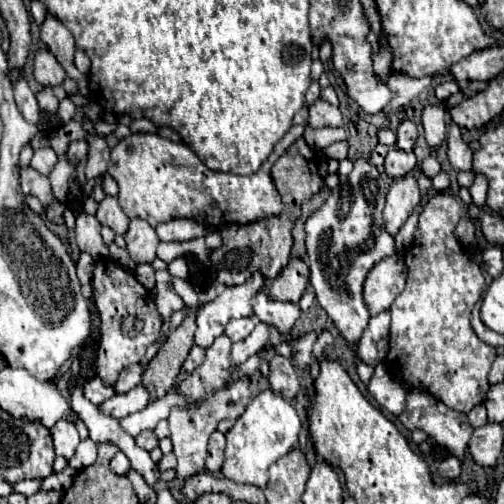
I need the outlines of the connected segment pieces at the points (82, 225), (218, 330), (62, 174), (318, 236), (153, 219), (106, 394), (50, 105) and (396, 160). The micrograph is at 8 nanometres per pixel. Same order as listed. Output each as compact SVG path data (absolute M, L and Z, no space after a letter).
M78 214L76 216L76 242L82 252L88 252L94 260L102 260L108 256L108 246L100 238L100 222L94 216Z
M256 272L256 276L252 276L248 282L224 288L212 302L200 306L196 314L198 330L194 342L202 348L208 348L218 336L222 336L228 320L250 318L252 296L256 296L260 288L266 288L266 278L260 276L260 272Z
M60 156L56 168L50 172L48 180L50 180L50 186L52 186L52 194L58 202L66 202L66 194L68 194L68 180L70 180L70 174L74 172L74 166L68 164L68 158L66 156Z
M354 160L354 170L340 180L340 184L332 190L326 204L314 212L306 220L306 250L308 250L308 268L310 268L310 284L314 288L316 300L326 310L330 320L334 322L338 334L348 342L352 348L358 344L362 332L368 328L370 312L362 300L362 286L364 276L384 258L398 254L394 236L390 236L382 222L382 210L384 210L384 198L386 198L386 182L380 178L376 166L372 166L368 160Z
M293 125L274 147L268 162L250 176L210 170L186 144L172 142L158 134L130 134L122 138L112 148L108 174L120 188L118 202L130 220L142 218L156 228L174 218L190 218L206 230L218 232L224 224L252 224L282 212L284 202L270 176L271 167L296 139L303 136L304 128Z
M92 378L84 384L84 396L92 402L92 404L102 404L104 400L112 398L116 392L112 386L104 386L104 382L100 378Z
M44 88L42 92L38 92L36 100L38 100L42 110L46 110L48 114L56 114L56 106L59 106L59 100L54 96L52 88Z
M390 148L388 156L386 156L386 174L390 178L400 178L400 176L406 176L410 174L414 168L416 168L416 154L414 152L402 152L402 150L396 150L396 148Z

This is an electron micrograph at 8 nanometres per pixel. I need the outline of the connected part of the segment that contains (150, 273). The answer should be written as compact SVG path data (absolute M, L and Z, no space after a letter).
M142 264L142 266L138 266L136 268L136 272L134 272L134 276L136 276L136 280L146 288L146 290L154 290L156 288L156 280L154 280L154 268L150 266L150 264Z

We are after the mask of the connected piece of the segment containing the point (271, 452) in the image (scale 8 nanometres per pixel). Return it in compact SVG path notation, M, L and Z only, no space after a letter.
M272 390L260 392L236 420L234 428L226 434L224 464L220 470L222 476L238 484L252 484L264 490L268 484L268 468L292 450L292 446L298 442L300 430L302 424L296 410L282 396L274 394Z

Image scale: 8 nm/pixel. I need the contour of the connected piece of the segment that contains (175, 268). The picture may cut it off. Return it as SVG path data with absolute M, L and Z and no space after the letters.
M176 258L168 264L168 272L172 276L178 276L178 278L188 278L188 264L184 258Z

